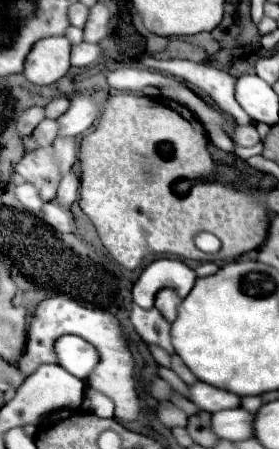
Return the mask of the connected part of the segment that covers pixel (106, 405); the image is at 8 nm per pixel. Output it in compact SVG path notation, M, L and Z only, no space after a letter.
M91 393L91 411L97 417L113 417L113 403L101 393Z

